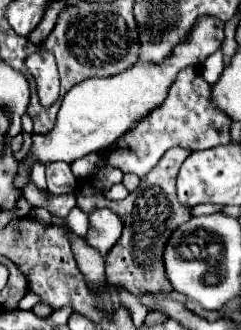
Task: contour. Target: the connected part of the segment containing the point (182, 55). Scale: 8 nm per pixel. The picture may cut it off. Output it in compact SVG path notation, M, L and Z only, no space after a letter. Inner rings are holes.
M200 17L188 33L188 41L176 45L174 53L166 57L162 63L138 63L132 69L118 73L114 77L88 79L80 85L74 85L62 99L56 125L46 135L32 135L32 147L28 155L18 163L16 171L16 187L22 191L24 183L30 181L30 171L34 163L54 163L64 161L72 163L88 153L96 153L100 149L108 149L108 145L116 143L120 135L128 133L132 125L142 121L152 109L160 107L168 97L168 89L176 81L176 75L192 65L202 65L206 57L216 53L224 39L224 23L216 21L216 17Z

